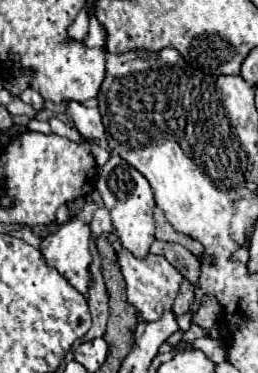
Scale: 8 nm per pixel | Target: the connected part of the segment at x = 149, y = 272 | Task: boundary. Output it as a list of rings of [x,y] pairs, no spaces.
[[[95,213],[95,215],[93,215],[91,233],[93,233],[95,237],[107,235],[109,243],[113,245],[115,255],[117,255],[117,265],[119,265],[119,269],[121,269],[121,273],[123,273],[125,283],[127,283],[127,301],[141,313],[141,319],[143,319],[143,321],[161,319],[161,315],[173,307],[173,301],[175,301],[175,297],[177,297],[177,293],[179,293],[183,275],[181,275],[163,255],[153,255],[153,253],[149,253],[149,255],[143,257],[143,259],[133,257],[133,255],[121,245],[119,237],[115,235],[113,225],[111,225],[111,221],[109,221],[109,213]]]

